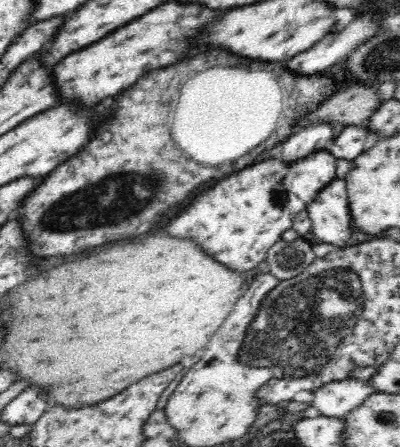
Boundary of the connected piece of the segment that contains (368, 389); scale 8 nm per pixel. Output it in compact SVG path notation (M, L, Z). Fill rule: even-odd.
M349 377L315 390L312 406L325 416L344 418L375 392L377 390L367 380Z

